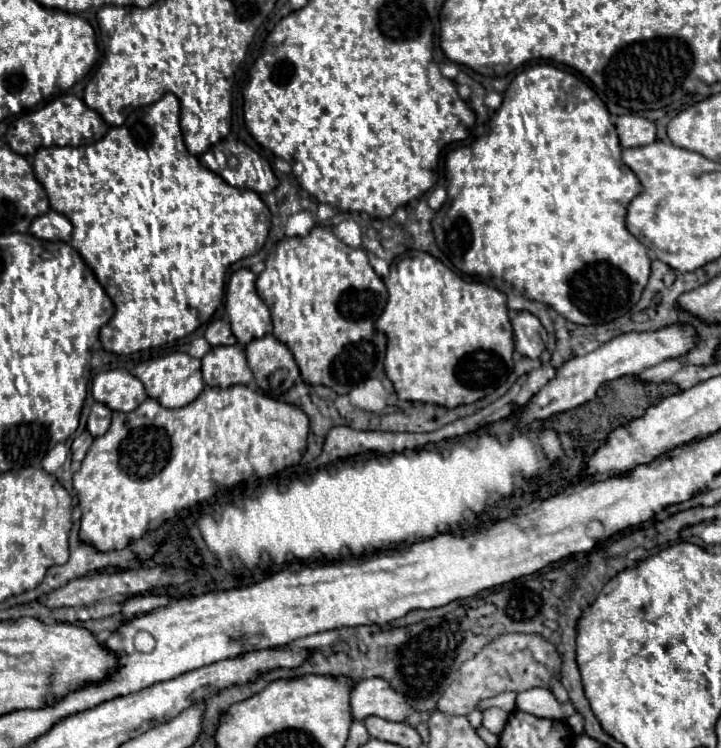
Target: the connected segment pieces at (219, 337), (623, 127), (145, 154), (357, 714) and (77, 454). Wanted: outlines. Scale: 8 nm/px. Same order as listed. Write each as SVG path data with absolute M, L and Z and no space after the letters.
M213 321L205 329L205 339L209 345L219 347L219 345L237 345L235 335L231 333L231 327L227 321Z
M621 115L619 117L619 143L621 147L639 147L653 143L655 137L655 123L639 117L639 115Z
M173 93L163 95L159 101L147 105L147 107L135 109L127 117L125 125L111 127L103 139L99 139L91 145L41 147L41 149L37 149L35 159L33 159L33 169L35 169L37 181L47 191L51 209L69 217L69 221L73 225L71 247L75 247L79 251L79 255L85 259L85 263L93 269L99 283L103 285L103 289L107 291L107 295L111 297L111 301L115 305L115 315L101 329L99 339L101 339L101 345L103 345L105 351L111 351L111 353L117 353L117 355L131 355L131 353L145 351L145 349L151 349L151 347L161 347L165 343L183 339L183 337L191 335L197 327L201 327L203 323L209 323L211 315L221 305L223 279L225 279L225 271L229 269L229 265L233 265L235 261L239 261L243 257L259 253L267 235L269 235L269 227L271 227L269 211L267 211L267 205L261 201L261 197L257 193L253 193L251 189L237 189L237 187L227 185L217 173L205 169L199 163L199 159L187 151L187 147L183 143L181 127L179 127L179 99Z
M363 679L351 691L351 711L355 719L369 715L403 723L409 715L411 705L397 693L385 679Z
M83 431L79 437L73 439L73 443L71 443L71 461L73 461L73 463L71 463L71 469L73 469L73 471L79 469L85 453L87 453L89 447L91 447L91 443L93 443L93 437L91 437L89 431Z

